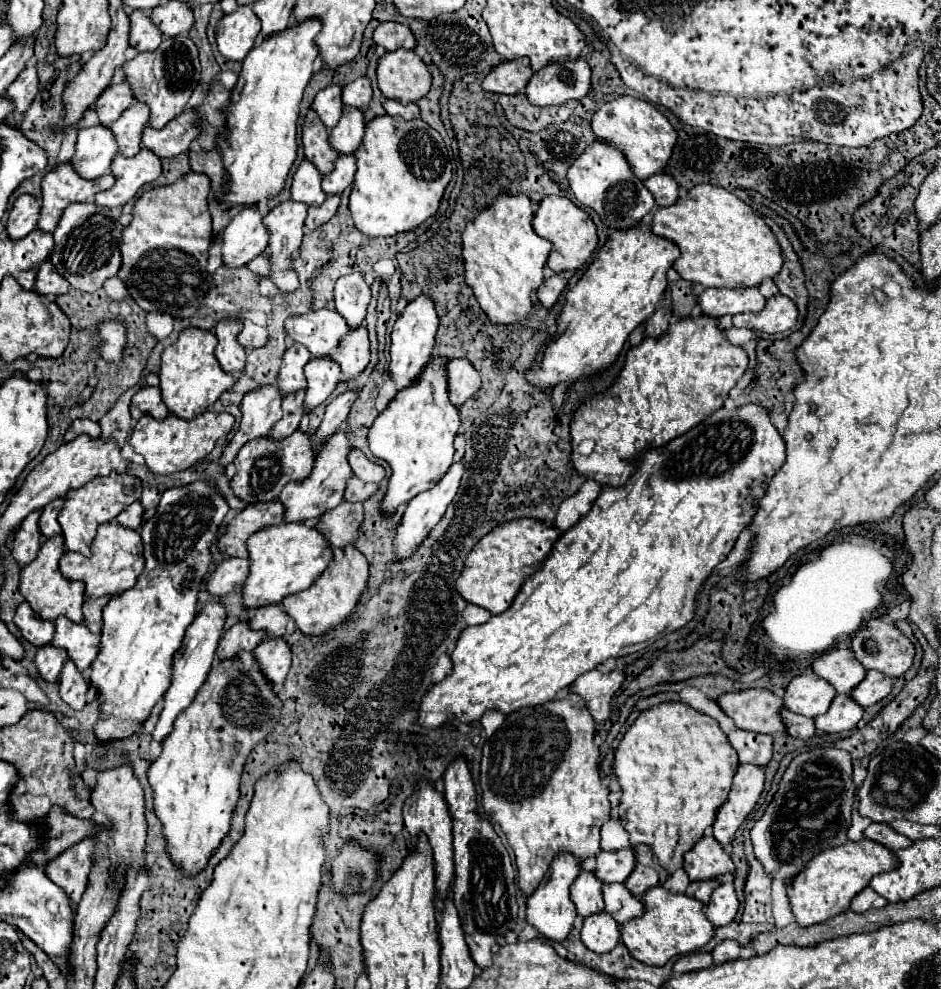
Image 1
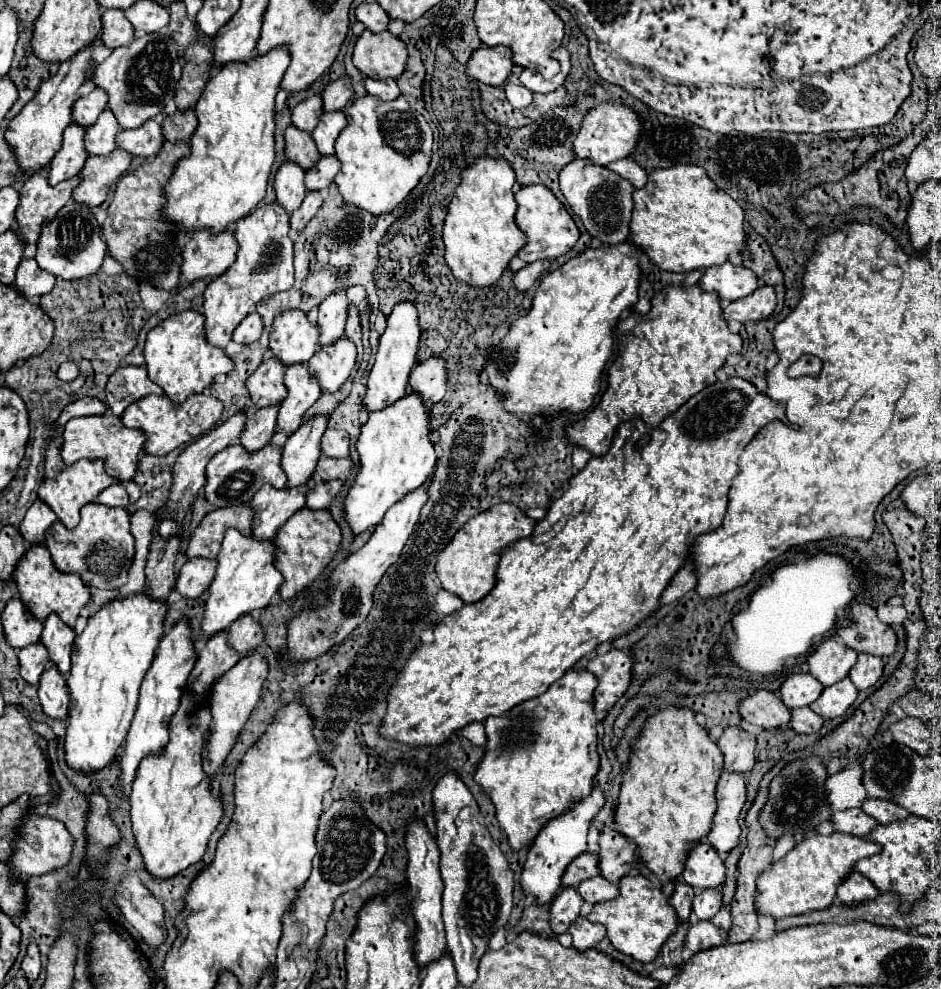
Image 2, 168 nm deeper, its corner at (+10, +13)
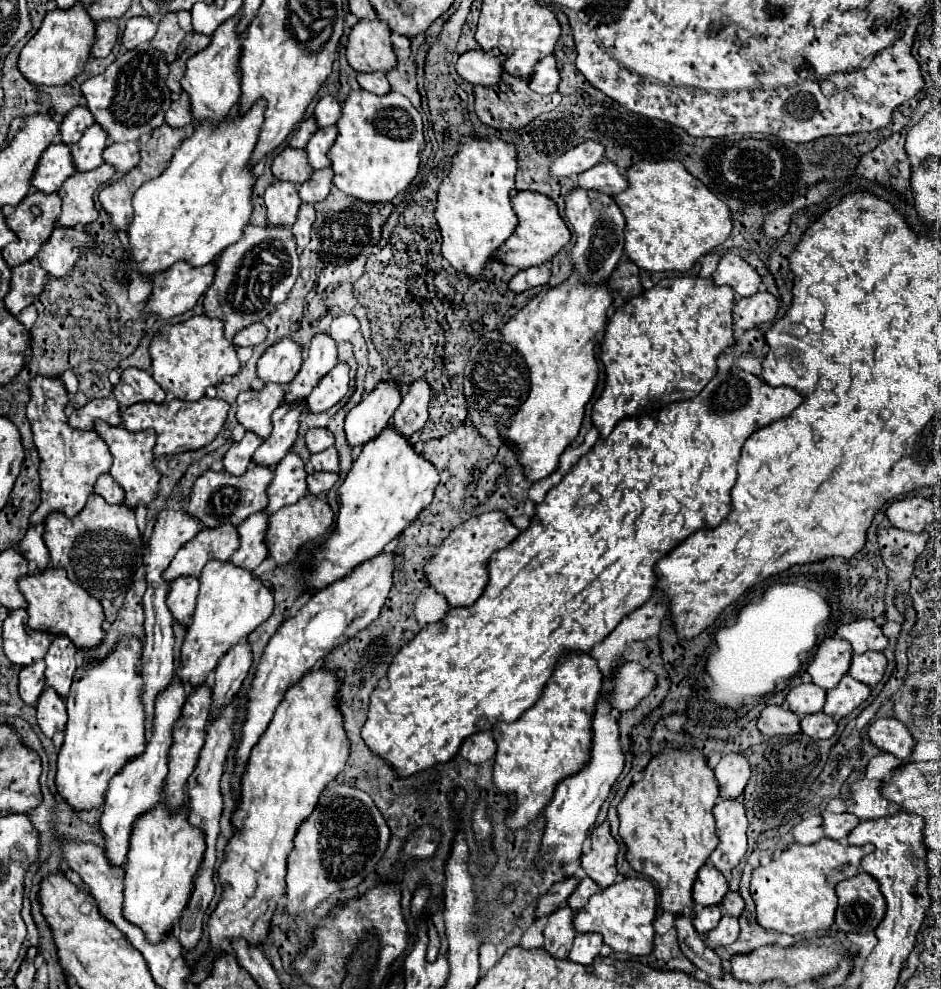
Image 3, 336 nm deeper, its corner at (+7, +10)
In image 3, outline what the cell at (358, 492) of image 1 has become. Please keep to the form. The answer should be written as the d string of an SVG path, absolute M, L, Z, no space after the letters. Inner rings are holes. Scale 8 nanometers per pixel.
M331 447L331 449L325 449L323 453L315 453L311 455L311 465L315 471L333 471L337 473L339 471L339 457L337 457L337 449Z

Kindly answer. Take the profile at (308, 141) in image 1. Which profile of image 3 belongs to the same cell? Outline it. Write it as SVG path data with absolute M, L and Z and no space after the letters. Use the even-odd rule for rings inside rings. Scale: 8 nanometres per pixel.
M291 147L283 149L275 157L271 171L277 181L289 181L295 185L301 185L313 173L313 169L307 163L307 153L303 149L291 149Z

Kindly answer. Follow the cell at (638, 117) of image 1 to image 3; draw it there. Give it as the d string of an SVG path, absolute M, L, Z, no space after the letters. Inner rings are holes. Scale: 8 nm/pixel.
M585 141L585 143L577 145L575 149L563 153L555 161L551 161L549 171L555 177L573 177L573 175L579 175L579 173L591 169L593 165L597 165L603 157L605 157L605 149L599 143Z

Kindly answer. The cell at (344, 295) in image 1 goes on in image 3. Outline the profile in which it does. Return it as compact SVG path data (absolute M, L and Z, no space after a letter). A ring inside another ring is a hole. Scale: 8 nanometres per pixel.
M315 335L303 365L295 379L289 383L283 401L305 401L313 387L337 365L337 345L329 335Z

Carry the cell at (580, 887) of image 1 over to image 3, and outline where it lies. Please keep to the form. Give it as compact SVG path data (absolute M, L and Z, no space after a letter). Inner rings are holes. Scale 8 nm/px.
M557 909L555 913L551 913L547 917L547 925L543 931L543 949L557 957L557 959L567 959L569 949L573 945L573 937L575 937L575 929L571 925L573 921L573 911L567 909Z

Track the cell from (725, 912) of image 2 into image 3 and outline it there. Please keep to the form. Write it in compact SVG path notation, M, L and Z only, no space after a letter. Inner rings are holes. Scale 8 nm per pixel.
M729 891L723 901L723 909L725 909L725 913L739 917L739 913L745 909L745 899L741 897L739 891Z

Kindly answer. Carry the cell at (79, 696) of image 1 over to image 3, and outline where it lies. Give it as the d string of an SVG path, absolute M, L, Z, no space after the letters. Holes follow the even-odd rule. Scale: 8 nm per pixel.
M47 687L37 701L37 723L45 737L49 739L65 729L67 723L65 701L51 687Z

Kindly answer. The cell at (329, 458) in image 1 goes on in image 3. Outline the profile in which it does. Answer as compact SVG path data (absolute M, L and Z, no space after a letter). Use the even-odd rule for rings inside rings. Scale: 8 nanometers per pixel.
M259 511L255 515L251 515L247 521L243 521L241 525L237 525L237 533L239 533L239 549L237 553L231 557L231 563L243 569L253 571L255 567L261 565L261 561L267 557L267 545L265 545L265 529L267 529L267 521L269 517Z

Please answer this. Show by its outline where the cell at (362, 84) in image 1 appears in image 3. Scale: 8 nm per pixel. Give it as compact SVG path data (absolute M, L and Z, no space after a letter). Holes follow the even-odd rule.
M321 97L315 111L313 111L313 117L317 121L317 129L325 129L325 127L331 127L335 125L335 121L339 119L341 115L341 105L335 97Z

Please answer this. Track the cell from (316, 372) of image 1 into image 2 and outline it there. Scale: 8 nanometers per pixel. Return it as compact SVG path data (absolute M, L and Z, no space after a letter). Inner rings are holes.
M306 364L288 366L284 384L288 388L288 396L282 400L276 430L286 430L292 434L302 424L304 412L318 400L320 386L316 386L316 378L308 374Z

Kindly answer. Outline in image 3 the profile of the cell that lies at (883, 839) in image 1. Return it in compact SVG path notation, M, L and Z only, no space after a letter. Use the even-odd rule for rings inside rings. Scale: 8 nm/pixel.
M823 811L821 817L823 817L821 827L823 827L825 837L835 839L835 841L837 839L845 839L847 833L859 823L859 819L855 815L851 815L851 813L831 813L831 811Z

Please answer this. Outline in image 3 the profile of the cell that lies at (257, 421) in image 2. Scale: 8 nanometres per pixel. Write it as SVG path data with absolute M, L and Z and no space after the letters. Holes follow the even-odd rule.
M245 433L245 437L241 441L235 441L227 453L223 455L223 471L229 475L241 475L247 471L249 463L251 463L251 455L255 453L255 449L263 443L261 437L257 437L255 433Z

